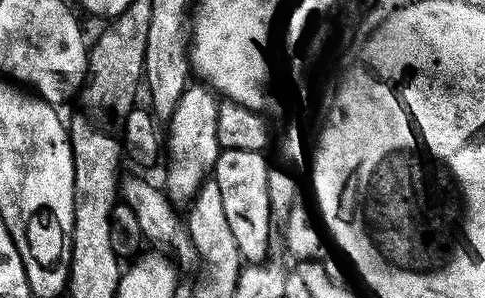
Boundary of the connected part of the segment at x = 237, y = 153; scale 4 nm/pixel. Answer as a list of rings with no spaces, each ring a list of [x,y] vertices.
[[[223,149],[212,166],[212,178],[217,182],[222,199],[224,216],[234,237],[237,250],[243,261],[258,264],[267,257],[270,240],[270,220],[268,194],[268,162],[261,151]]]

